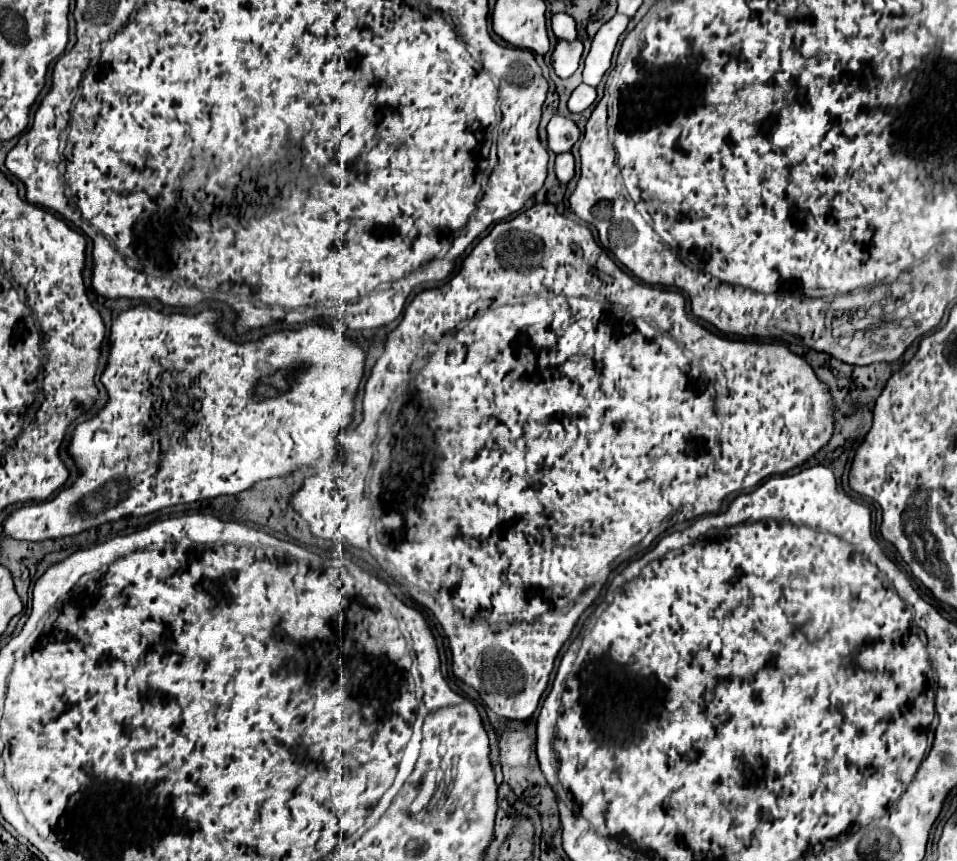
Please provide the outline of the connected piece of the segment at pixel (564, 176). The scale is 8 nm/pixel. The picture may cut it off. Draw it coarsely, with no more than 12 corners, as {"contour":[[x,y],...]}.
{"contour":[[572,153],[556,155],[556,177],[568,183],[574,177]]}

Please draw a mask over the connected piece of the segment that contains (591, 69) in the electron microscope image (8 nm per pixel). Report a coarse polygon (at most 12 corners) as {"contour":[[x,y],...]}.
{"contour":[[630,17],[600,27],[586,57],[584,83],[596,87]]}

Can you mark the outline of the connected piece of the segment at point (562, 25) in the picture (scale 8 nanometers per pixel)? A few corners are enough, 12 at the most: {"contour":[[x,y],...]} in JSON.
{"contour":[[566,13],[552,15],[558,39],[576,39],[576,21]]}

